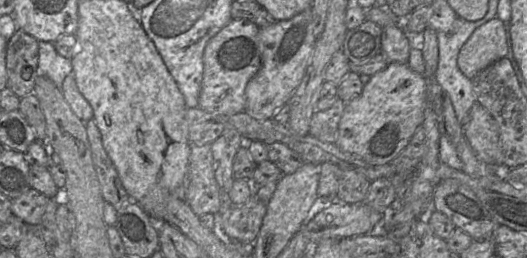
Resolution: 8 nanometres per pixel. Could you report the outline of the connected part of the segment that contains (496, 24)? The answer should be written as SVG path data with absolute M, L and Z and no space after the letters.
M495 17L477 28L463 45L458 55L458 66L466 77L473 79L507 54L504 23Z

